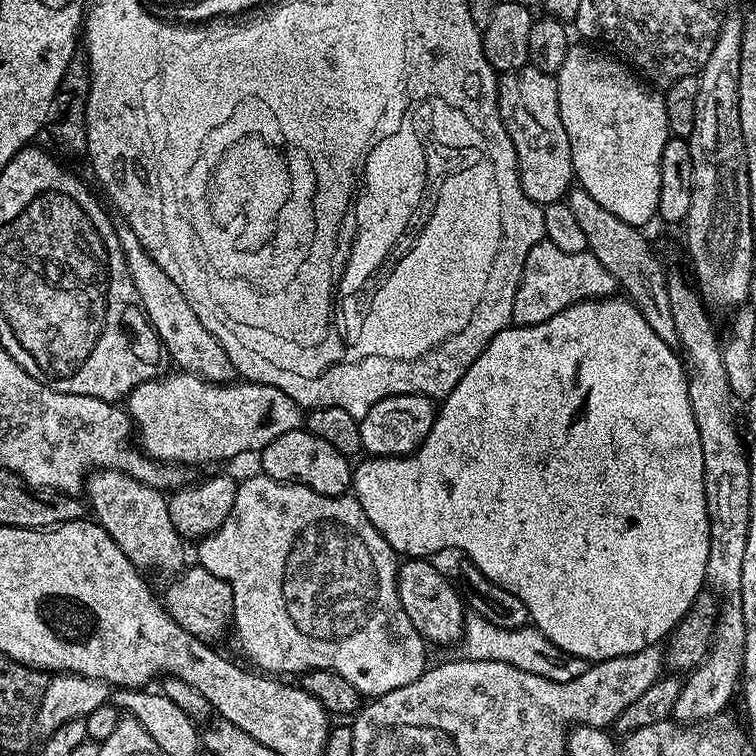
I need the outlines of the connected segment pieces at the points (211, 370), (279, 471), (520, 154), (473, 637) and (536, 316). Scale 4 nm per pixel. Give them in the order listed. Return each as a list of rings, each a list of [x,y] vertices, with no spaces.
[[[123,222],[116,224],[116,233],[118,234],[118,246],[122,246],[122,254],[126,258],[126,270],[130,270],[130,278],[134,282],[134,290],[138,290],[140,305],[144,307],[144,313],[147,314],[148,320],[152,323],[152,328],[158,334],[164,351],[176,363],[175,367],[181,372],[189,372],[203,380],[209,380],[215,384],[227,384],[237,379],[235,363],[226,354],[226,350],[198,322],[198,314],[190,310],[190,302],[186,302],[186,294],[178,290],[174,278],[150,258],[148,251],[138,242],[138,234],[130,225]]]
[[[299,428],[290,430],[290,434],[282,434],[270,442],[258,454],[259,471],[269,476],[271,480],[280,480],[284,484],[306,486],[318,494],[326,496],[343,496],[352,487],[353,465],[349,457],[344,456],[330,442],[322,442],[312,432]]]
[[[531,66],[503,73],[498,80],[498,106],[502,122],[514,142],[516,167],[520,170],[520,185],[526,198],[541,206],[561,203],[573,187],[574,177],[570,138],[566,138],[566,126],[562,126],[562,118],[558,110],[558,86],[555,75]]]
[[[475,614],[469,615],[464,621],[463,648],[463,655],[469,660],[504,662],[518,670],[526,670],[526,674],[538,674],[558,684],[578,678],[590,667],[589,661],[566,654],[558,646],[554,646],[554,642],[547,640],[535,626],[499,628],[494,626],[494,622],[486,622],[486,618]]]
[[[529,262],[524,266],[518,290],[514,294],[514,310],[512,324],[516,326],[534,326],[538,322],[546,322],[554,318],[562,309],[569,308],[583,300],[602,300],[617,291],[616,279],[595,262],[564,262],[568,264],[535,264]]]

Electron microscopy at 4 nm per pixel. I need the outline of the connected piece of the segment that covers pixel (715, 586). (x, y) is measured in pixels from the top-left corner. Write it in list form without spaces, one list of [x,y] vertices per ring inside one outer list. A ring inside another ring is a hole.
[[[669,271],[667,273],[668,281],[666,282],[666,294],[670,294],[670,310],[674,313],[674,328],[678,330],[678,338],[680,343],[678,345],[679,351],[682,353],[682,359],[686,365],[688,374],[688,393],[690,394],[690,410],[694,410],[694,422],[698,426],[698,442],[702,442],[702,466],[704,467],[704,489],[706,490],[706,510],[708,511],[708,525],[710,526],[710,554],[706,558],[706,574],[704,579],[707,585],[715,592],[715,595],[723,601],[720,608],[720,618],[716,621],[715,634],[713,636],[713,644],[709,648],[708,655],[705,657],[704,662],[699,667],[692,670],[683,681],[678,698],[675,700],[675,706],[672,707],[673,719],[680,724],[699,723],[710,719],[715,719],[721,715],[724,707],[732,700],[732,695],[737,695],[738,689],[742,684],[742,673],[744,670],[744,643],[746,642],[746,622],[742,618],[742,602],[740,601],[740,587],[742,586],[742,557],[746,555],[746,530],[750,526],[750,466],[748,465],[749,455],[744,452],[740,442],[740,434],[736,430],[736,420],[730,410],[732,400],[734,401],[734,393],[730,382],[726,378],[726,366],[724,365],[724,354],[722,351],[721,337],[716,337],[716,328],[712,325],[710,317],[704,313],[706,309],[705,303],[702,301],[700,294],[694,287],[691,279],[683,280],[678,273]]]

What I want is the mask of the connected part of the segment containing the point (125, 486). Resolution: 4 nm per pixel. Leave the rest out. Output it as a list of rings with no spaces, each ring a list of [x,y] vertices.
[[[96,470],[87,477],[87,496],[96,523],[101,524],[106,534],[114,538],[114,542],[118,542],[118,550],[122,550],[122,554],[130,558],[135,568],[153,568],[156,572],[176,574],[185,567],[186,541],[178,534],[178,530],[174,530],[174,522],[170,522],[168,502],[161,489],[146,486],[124,472]]]

